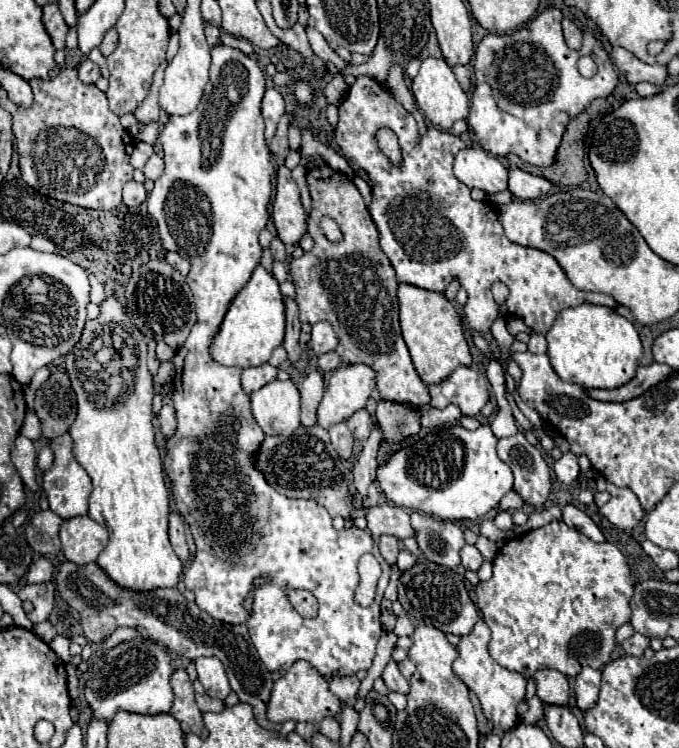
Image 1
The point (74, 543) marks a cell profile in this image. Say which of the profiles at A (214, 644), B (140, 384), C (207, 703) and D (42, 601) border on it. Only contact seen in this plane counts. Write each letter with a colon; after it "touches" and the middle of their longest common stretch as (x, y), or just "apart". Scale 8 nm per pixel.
A: touches (76, 563)
B: touches (106, 530)
C: apart
D: apart

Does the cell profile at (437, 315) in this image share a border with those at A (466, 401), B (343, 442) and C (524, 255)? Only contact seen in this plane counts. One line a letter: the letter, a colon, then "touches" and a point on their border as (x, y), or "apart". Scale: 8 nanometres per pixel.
A: touches (450, 373)
B: apart
C: touches (421, 288)

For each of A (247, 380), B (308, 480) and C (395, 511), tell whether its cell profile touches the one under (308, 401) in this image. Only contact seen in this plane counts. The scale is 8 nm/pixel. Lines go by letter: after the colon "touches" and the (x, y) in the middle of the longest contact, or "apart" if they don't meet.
A: apart
B: touches (309, 426)
C: apart

